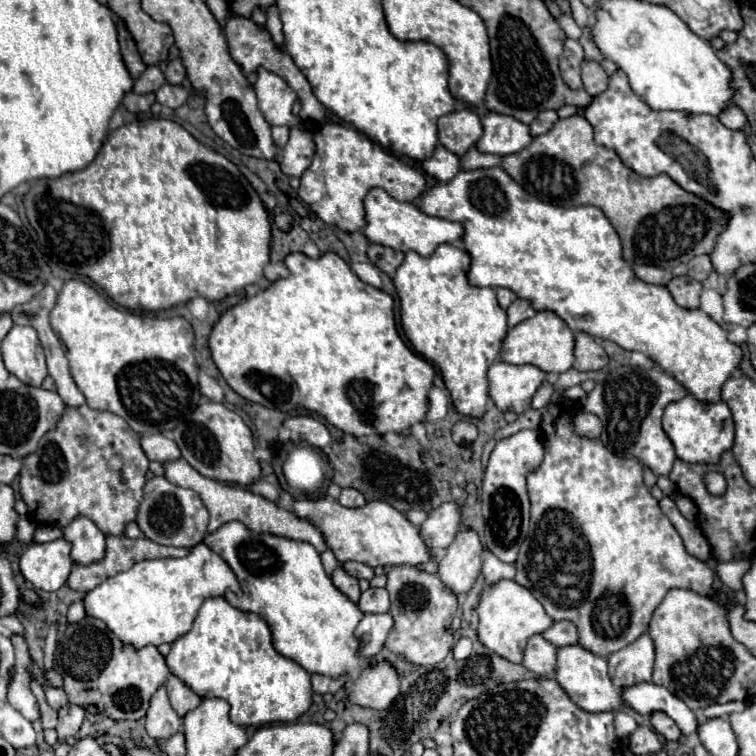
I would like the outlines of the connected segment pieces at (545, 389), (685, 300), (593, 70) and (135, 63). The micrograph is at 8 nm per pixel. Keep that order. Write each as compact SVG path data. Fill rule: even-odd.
M545 382L545 384L537 390L531 406L533 406L535 410L545 410L545 408L551 404L551 398L553 398L553 384L551 384L551 382Z
M675 276L669 280L667 290L675 298L675 302L683 308L699 308L701 284L689 276Z
M585 60L581 78L583 78L583 86L585 86L587 94L591 94L591 96L599 96L609 86L609 76L605 74L605 70L597 62L587 62Z
M119 18L117 22L117 28L119 28L119 44L121 44L121 54L123 54L123 62L127 66L127 70L131 72L133 78L139 78L139 74L143 72L143 68L147 68L137 52L137 46L135 46L135 40L131 38L125 22Z

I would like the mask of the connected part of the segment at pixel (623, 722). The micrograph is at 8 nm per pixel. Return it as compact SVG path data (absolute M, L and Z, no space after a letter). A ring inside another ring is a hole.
M619 710L619 712L615 712L615 728L617 728L617 736L623 742L627 742L627 738L631 736L631 732L635 732L637 722L635 722L633 716L629 716L623 710Z

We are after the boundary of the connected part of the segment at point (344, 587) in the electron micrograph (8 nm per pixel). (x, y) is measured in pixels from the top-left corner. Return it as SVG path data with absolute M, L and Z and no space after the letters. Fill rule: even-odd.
M337 566L333 570L333 574L331 574L331 580L345 596L349 596L349 600L353 600L353 602L359 600L359 592L361 590L359 590L359 584L357 584L357 578L353 578L345 568Z

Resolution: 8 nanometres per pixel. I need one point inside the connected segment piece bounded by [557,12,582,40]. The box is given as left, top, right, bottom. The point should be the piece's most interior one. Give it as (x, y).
(566, 22)

